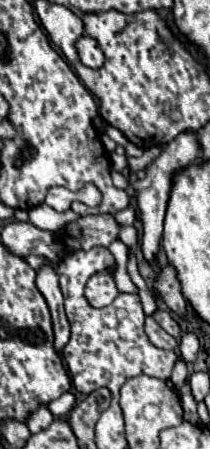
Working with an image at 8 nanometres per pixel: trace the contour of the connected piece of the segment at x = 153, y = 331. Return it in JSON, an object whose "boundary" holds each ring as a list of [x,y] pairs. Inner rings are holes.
{"boundary":[[[146,316],[144,332],[146,332],[148,340],[150,340],[154,346],[158,346],[158,348],[162,348],[162,350],[178,350],[178,340],[172,338],[168,332],[164,332],[152,316]]]}

